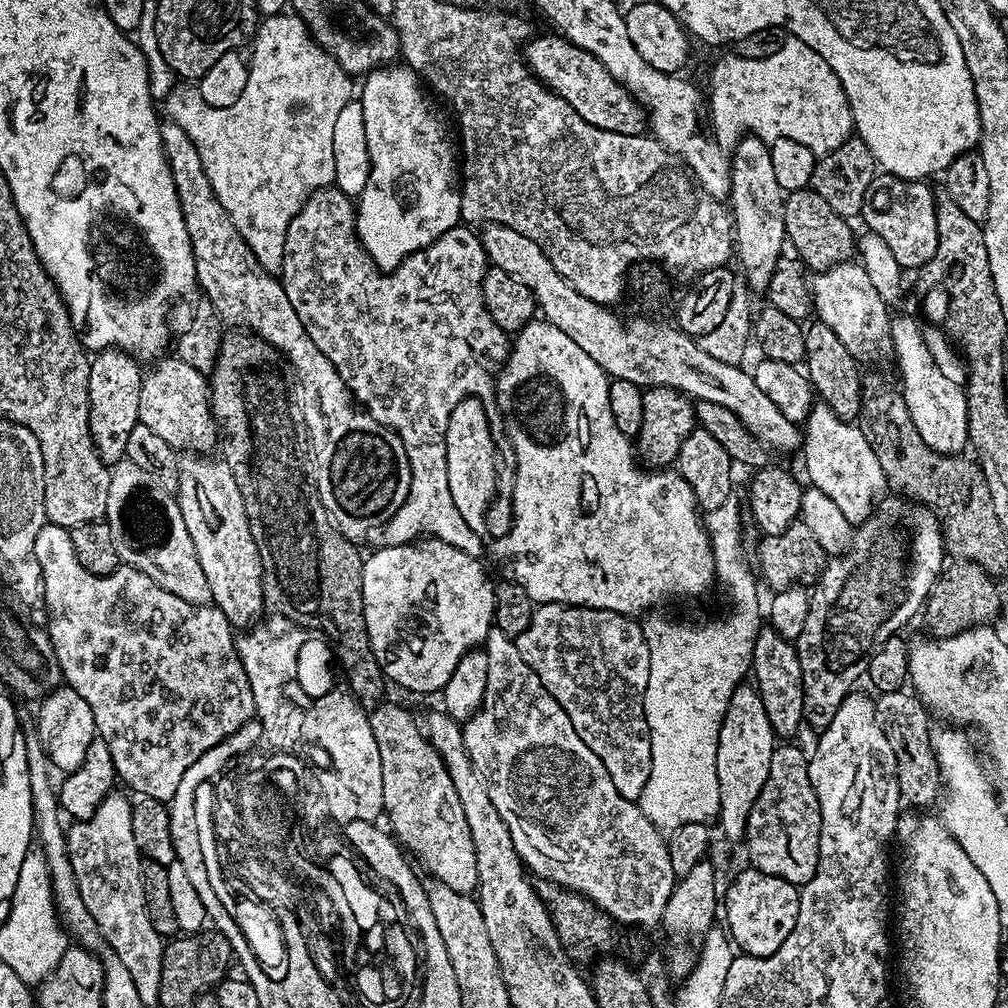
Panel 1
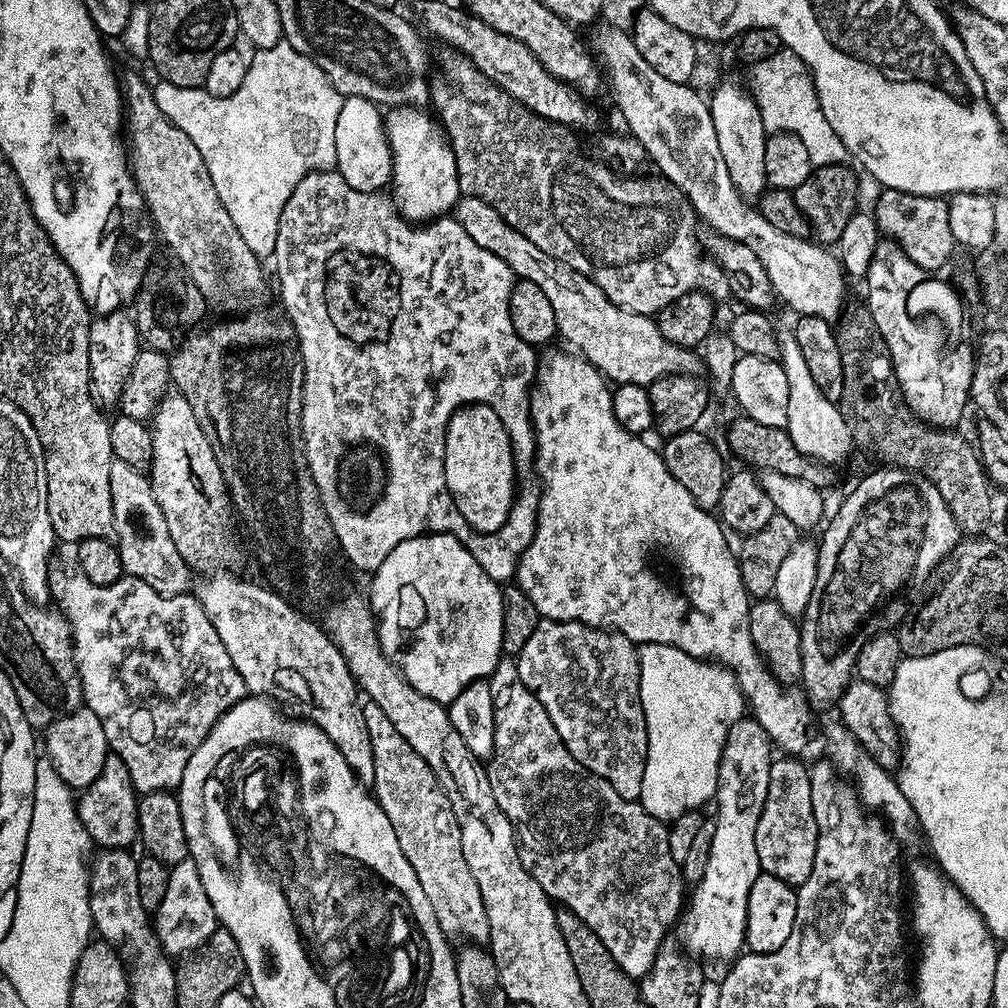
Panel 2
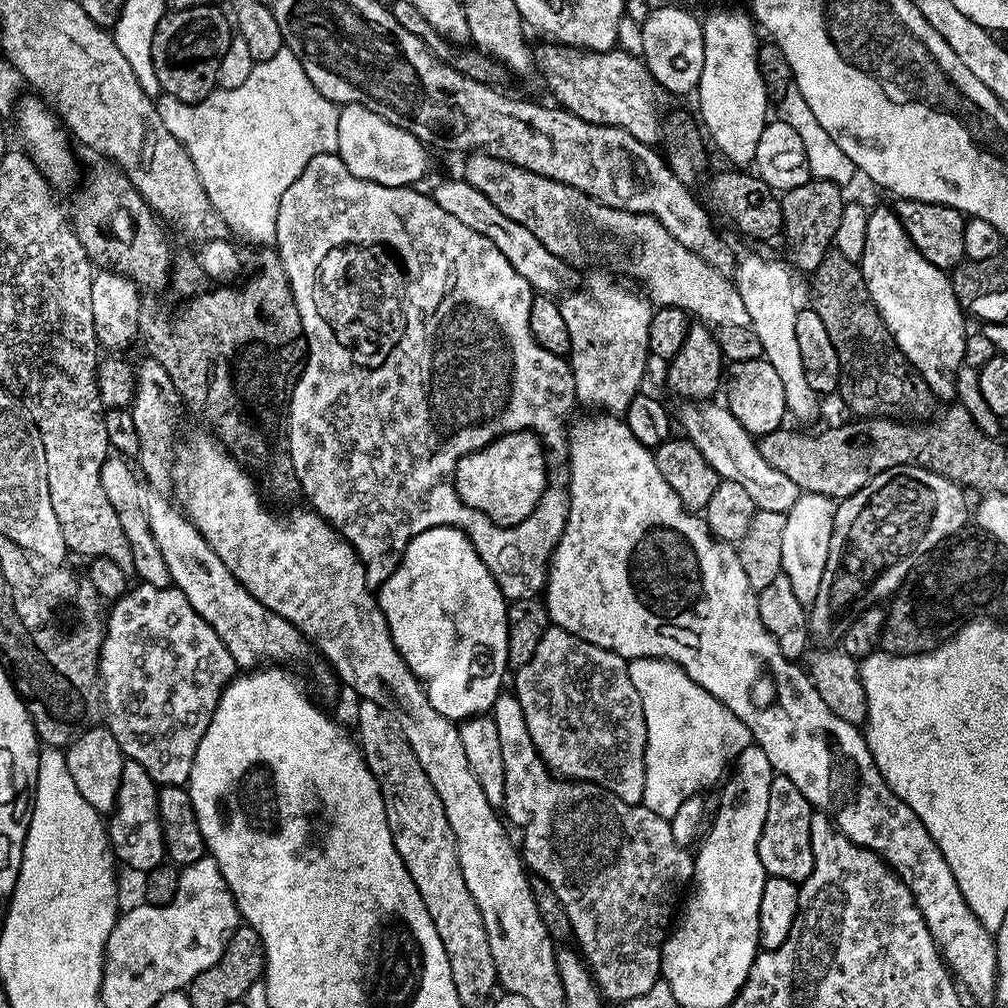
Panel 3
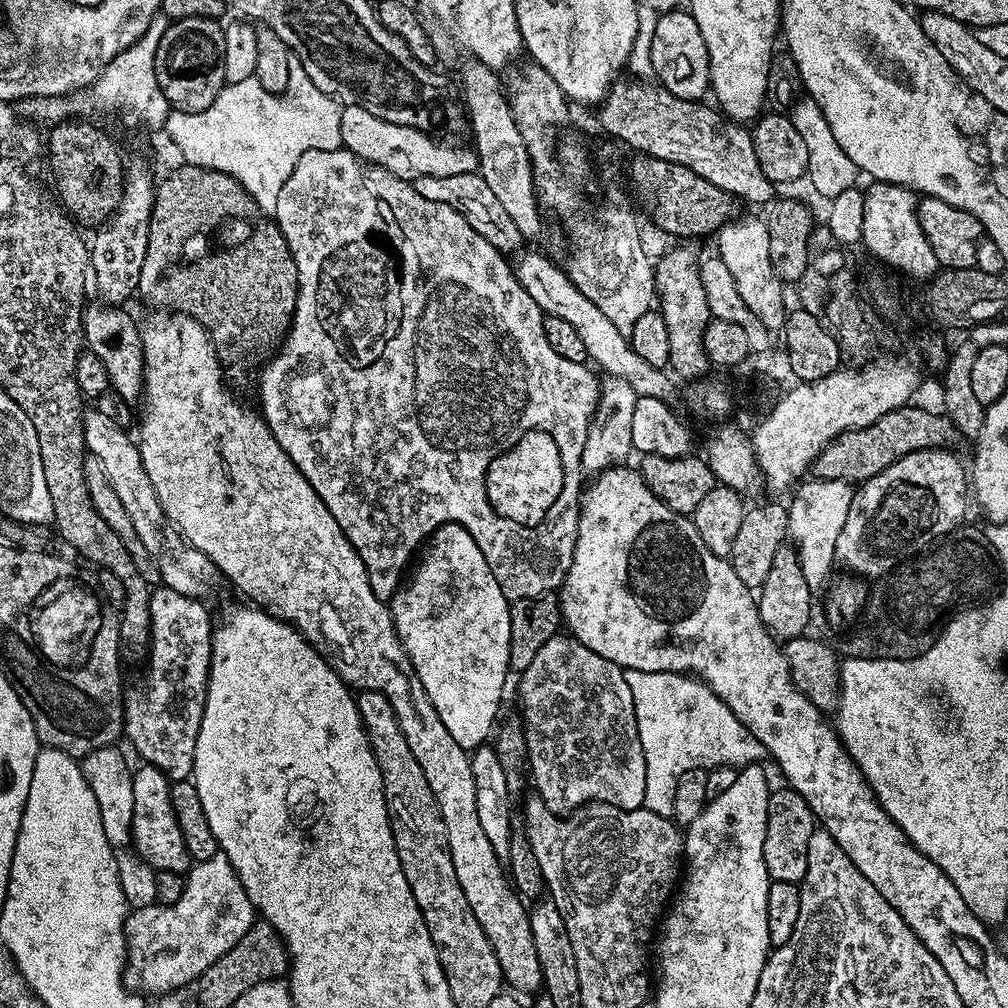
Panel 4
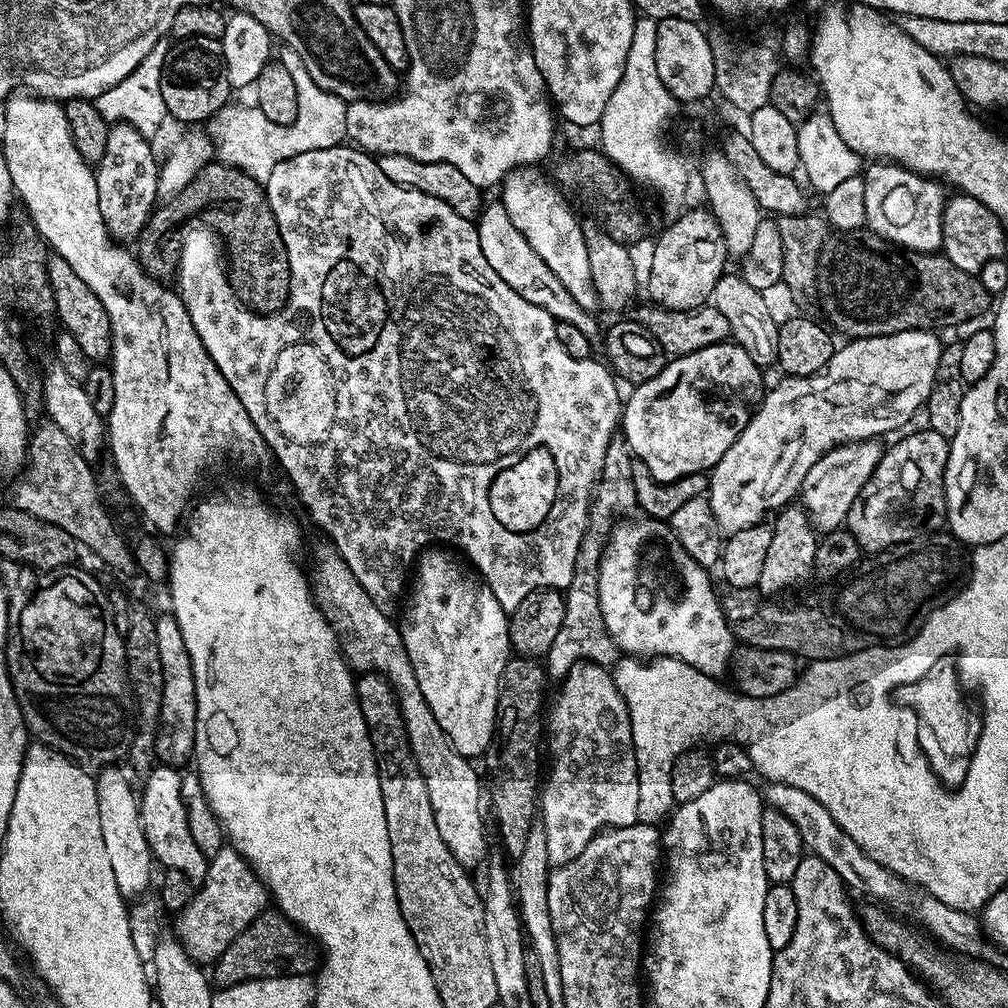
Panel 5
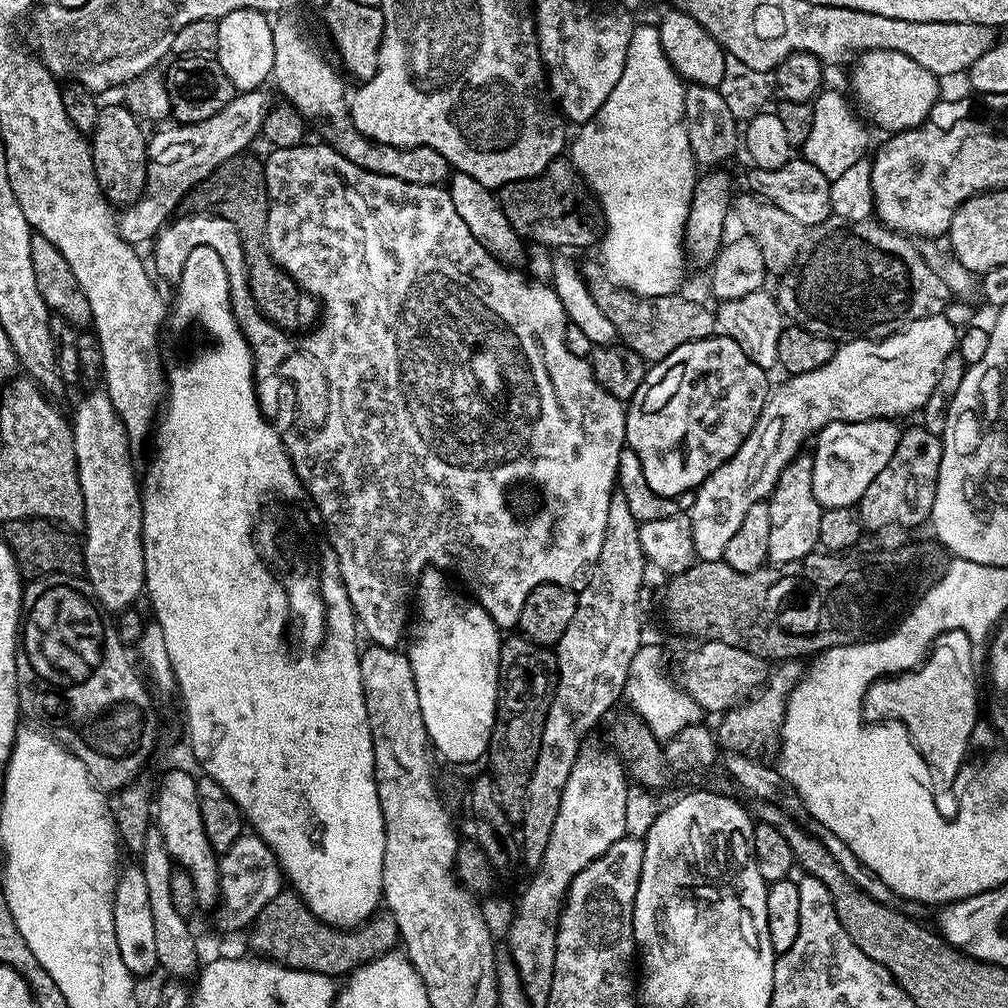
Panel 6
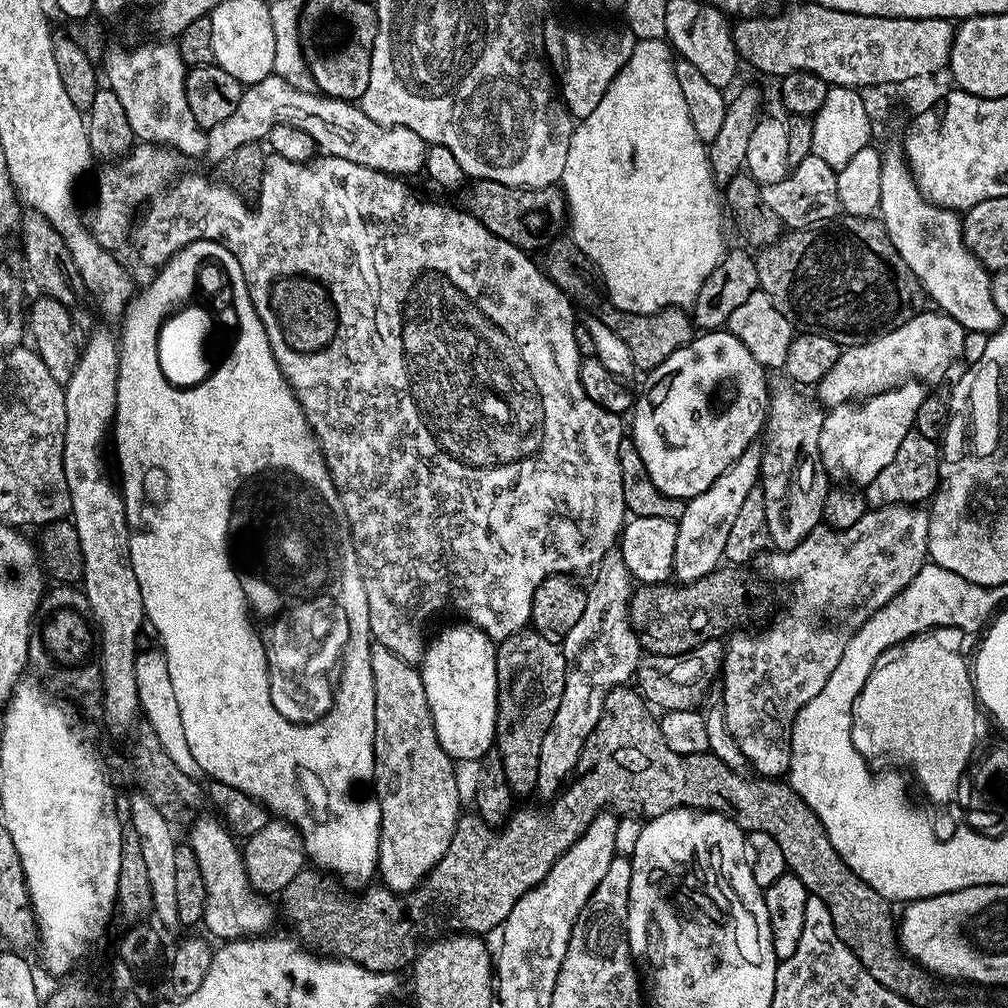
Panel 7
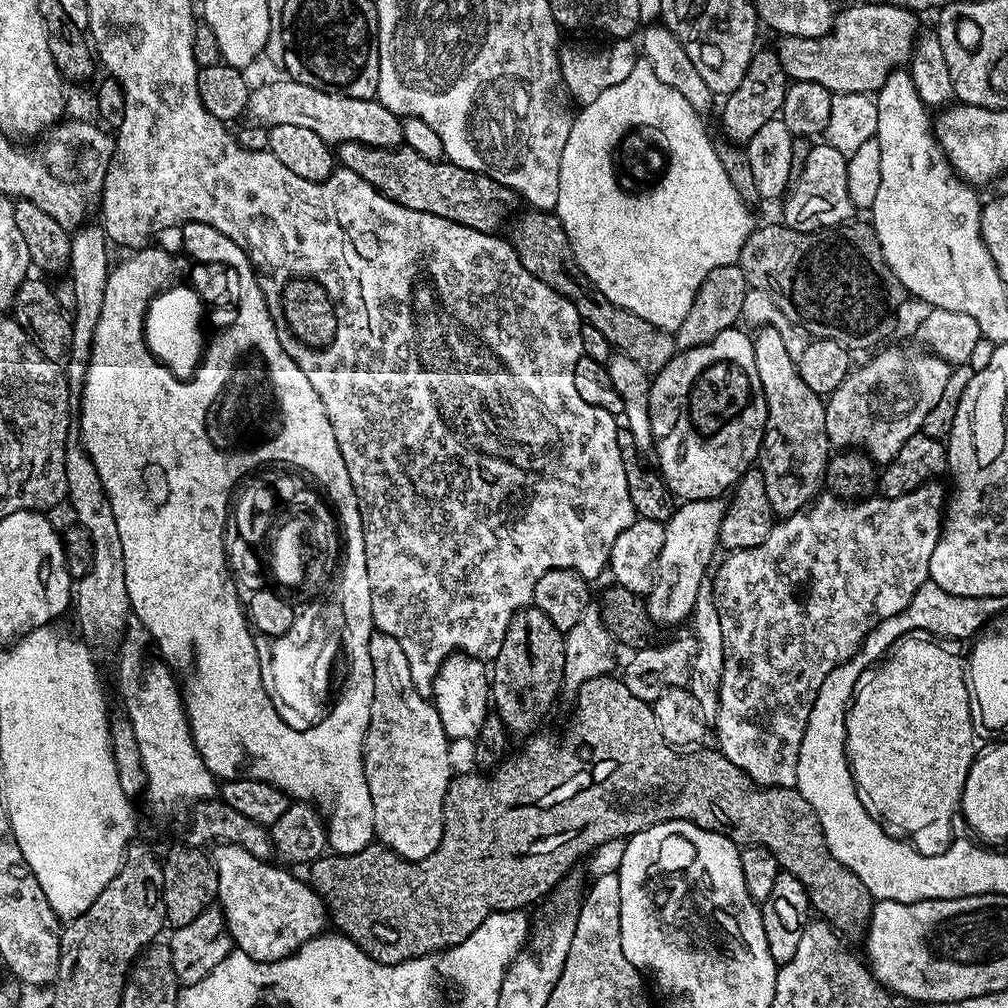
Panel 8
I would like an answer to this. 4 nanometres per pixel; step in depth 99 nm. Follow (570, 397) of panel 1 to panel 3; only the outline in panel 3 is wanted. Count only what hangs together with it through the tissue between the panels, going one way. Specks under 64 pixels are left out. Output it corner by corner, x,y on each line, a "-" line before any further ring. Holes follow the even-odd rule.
598,415
600,416
584,416
581,420
576,421
573,419
566,432
570,469
567,479
568,517
564,533
560,535
560,541
556,543
556,548
552,551
548,565
548,579
542,593
544,605
548,608
549,621
555,627
566,630
594,646
602,646
602,650
610,650
626,661
654,658
655,660
674,662
694,683
702,686
702,690
714,694
714,698
718,698
748,727
755,747
766,750
766,758
770,758
770,766
775,775
790,778
790,782
794,782
794,786
798,786
798,790
802,790
802,794
806,794
813,809
827,814
837,830
847,840
854,842
859,848
868,848
871,852
876,852
887,862
889,868
900,877
901,882
907,886
910,894
916,899
918,910
934,938
936,947
943,955
944,963
948,965
953,977
962,985
963,991
965,993
968,991
978,1003
991,1005
996,995
995,935
988,932
986,926
982,926
982,922
978,922
974,910
970,910
966,898
962,898
962,890
958,886
942,850
938,850
934,838
930,838
930,834
924,823
918,818
918,814
914,814
914,810
910,810
910,806
906,802
902,802
902,798
898,798
898,794
894,794
894,790
890,790
890,786
882,778
882,774
870,754
868,743
864,741
863,731
857,725
846,722
846,718
838,718
838,714
834,714
834,710
830,710
830,706
826,706
826,702
822,702
822,694
818,694
807,671
797,661
788,660
786,654
782,654
782,650
778,650
778,642
774,642
770,630
766,630
766,626
762,626
762,618
758,614
758,602
756,601
758,594
750,586
750,582
746,578
746,570
742,570
739,551
729,541
716,539
708,531
707,523
697,513
689,512
685,508
678,498
678,494
674,494
674,490
670,490
670,482
666,482
666,478
662,478
656,465
653,449
638,442
638,438
634,438
634,434
630,434
627,423
619,415

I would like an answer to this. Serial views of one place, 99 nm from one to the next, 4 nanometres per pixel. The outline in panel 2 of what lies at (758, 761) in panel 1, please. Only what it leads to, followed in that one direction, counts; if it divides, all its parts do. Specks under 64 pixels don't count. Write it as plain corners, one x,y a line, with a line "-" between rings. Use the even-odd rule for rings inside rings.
741,718
730,726
718,766
718,782
714,785
716,829
708,840
710,858
702,878
691,891
690,901
678,924
679,947
689,957
705,956
708,960
731,962
741,955
745,947
750,886
754,886
762,874
754,834
766,802
766,786
770,786
773,759
774,745
755,718

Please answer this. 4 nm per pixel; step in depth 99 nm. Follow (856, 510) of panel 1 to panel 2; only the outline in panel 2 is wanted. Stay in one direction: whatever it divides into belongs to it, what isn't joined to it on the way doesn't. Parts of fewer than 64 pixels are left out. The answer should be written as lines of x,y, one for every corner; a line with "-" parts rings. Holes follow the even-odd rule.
781,331
778,336
780,351
778,361
784,367
789,386
789,405
786,406
786,418
788,433
802,450
812,460
821,462
833,462
832,460
844,460
854,451
854,443
851,432
843,422
837,401
826,398
822,390
818,390
818,385
814,382
809,368
806,366
806,358
802,358
802,350
798,350
795,331

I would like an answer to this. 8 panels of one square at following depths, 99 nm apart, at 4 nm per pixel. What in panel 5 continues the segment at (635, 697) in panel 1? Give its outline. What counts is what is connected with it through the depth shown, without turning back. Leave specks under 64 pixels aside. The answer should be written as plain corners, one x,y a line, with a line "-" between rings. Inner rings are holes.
581,662
569,669
563,680
564,689
546,712
546,748
552,751
552,765
547,765
538,792
538,816
546,830
546,850
550,850
552,866
582,854
597,832
637,823
638,814
638,762
628,707
616,688
615,675
605,665

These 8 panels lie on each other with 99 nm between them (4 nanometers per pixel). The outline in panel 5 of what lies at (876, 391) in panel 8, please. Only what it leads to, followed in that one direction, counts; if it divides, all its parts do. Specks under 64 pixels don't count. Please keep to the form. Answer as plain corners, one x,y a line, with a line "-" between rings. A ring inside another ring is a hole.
879,439
853,440
851,444
837,444
825,456
818,458
814,466
810,466
810,474
806,474
802,482
798,500
817,533
832,532
847,521
850,506
858,498
862,486
866,486
874,474
881,455

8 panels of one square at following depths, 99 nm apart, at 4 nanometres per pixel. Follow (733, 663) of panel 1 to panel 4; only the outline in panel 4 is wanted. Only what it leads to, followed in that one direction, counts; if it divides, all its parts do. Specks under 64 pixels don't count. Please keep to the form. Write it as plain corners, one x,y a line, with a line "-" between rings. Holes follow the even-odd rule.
638,670
625,671
624,677
630,686
630,694
634,698
634,710
638,722
638,738
642,742
642,754
646,758
646,794
644,807
654,814
671,817
674,790
678,778
686,774
686,770
703,768
724,768
727,764
743,766
755,764
765,759
766,753
762,742
738,722
738,718
699,678
679,672
639,672

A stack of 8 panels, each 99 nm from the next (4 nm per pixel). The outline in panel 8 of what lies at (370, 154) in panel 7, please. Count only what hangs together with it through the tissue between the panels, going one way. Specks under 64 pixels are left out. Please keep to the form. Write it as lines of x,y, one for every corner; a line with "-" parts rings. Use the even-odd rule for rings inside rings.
291,78
276,80
273,84
253,87
248,97
247,115
261,126
285,124
286,126
306,126
314,130
329,146
339,146
346,142
358,142
375,148
399,148
404,139
401,117
373,98
350,98
340,92
326,92
323,88
306,86

